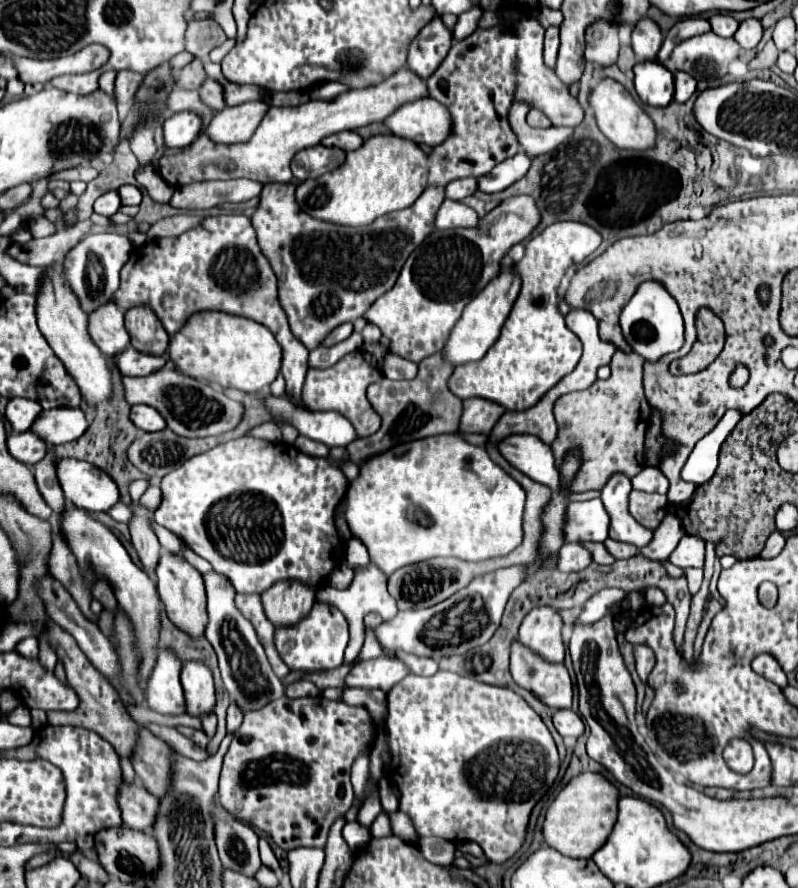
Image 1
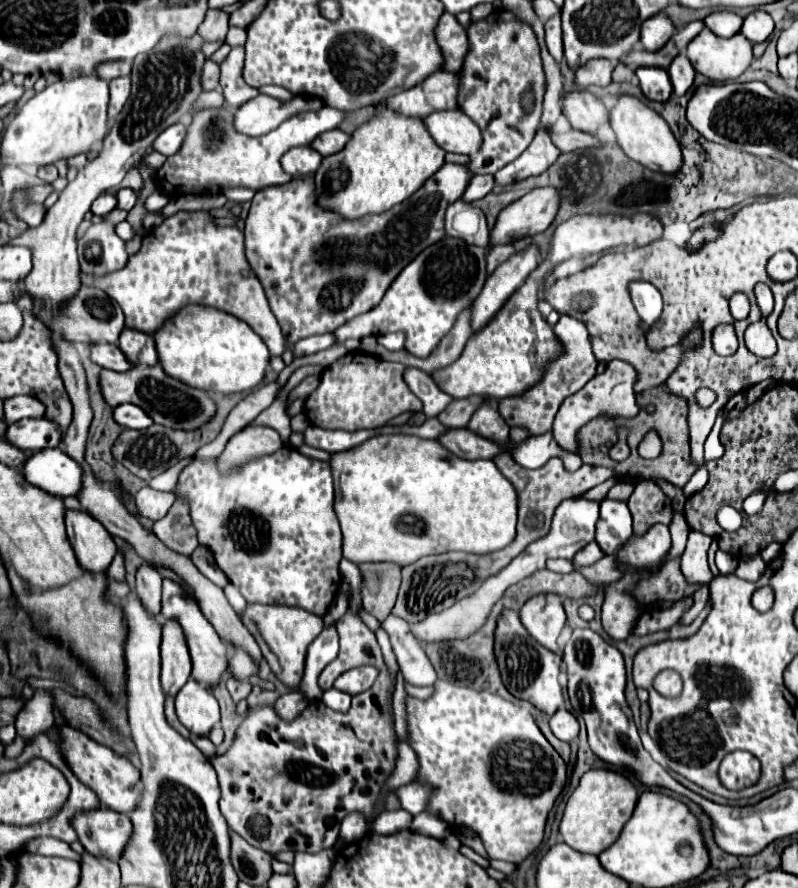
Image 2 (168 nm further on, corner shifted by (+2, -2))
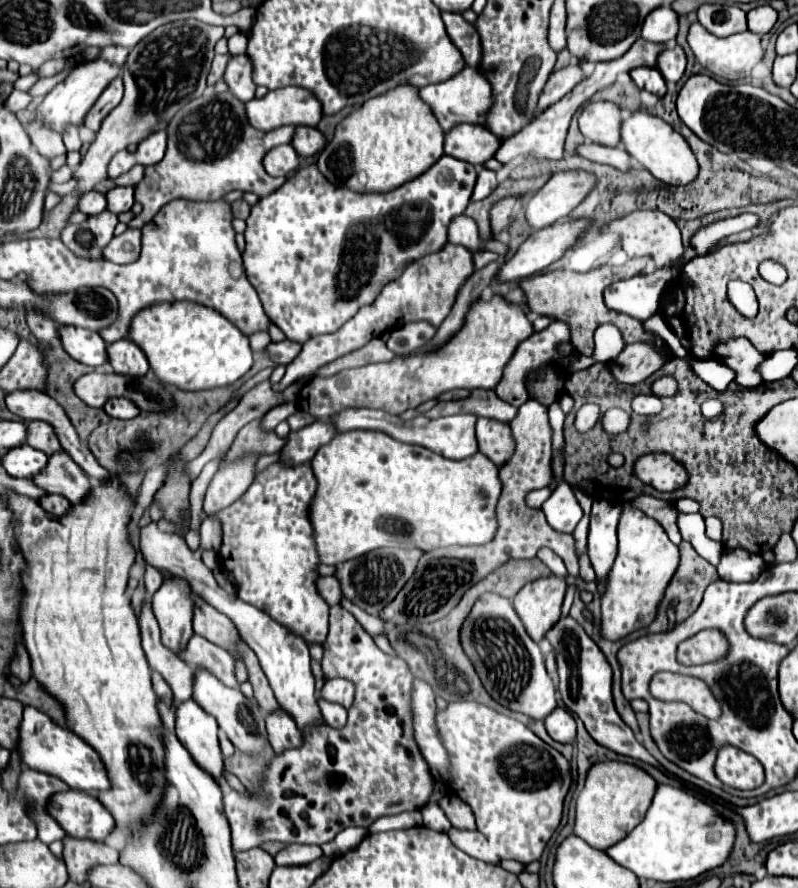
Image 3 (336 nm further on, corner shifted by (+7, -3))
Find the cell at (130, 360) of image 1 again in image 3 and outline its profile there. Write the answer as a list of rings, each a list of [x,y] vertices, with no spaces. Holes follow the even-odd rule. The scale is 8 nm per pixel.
[[[61,328],[59,330],[61,344],[65,352],[87,366],[103,366],[107,364],[107,344],[95,332],[83,332],[83,328]]]

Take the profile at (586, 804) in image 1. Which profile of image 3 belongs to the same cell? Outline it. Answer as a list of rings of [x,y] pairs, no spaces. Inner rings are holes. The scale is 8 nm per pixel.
[[[625,762],[593,764],[575,804],[573,834],[591,844],[591,848],[607,850],[609,846],[623,840],[631,832],[631,828],[635,828],[637,820],[645,816],[655,786],[657,782],[637,766]]]

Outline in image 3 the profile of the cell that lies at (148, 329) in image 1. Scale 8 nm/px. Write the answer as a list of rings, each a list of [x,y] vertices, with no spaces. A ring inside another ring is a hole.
[[[129,338],[117,340],[109,346],[109,364],[115,372],[125,376],[143,376],[149,370],[149,362],[143,350]]]

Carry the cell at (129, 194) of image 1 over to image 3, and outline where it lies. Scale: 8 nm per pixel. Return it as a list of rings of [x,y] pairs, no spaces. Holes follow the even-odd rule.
[[[117,186],[113,190],[109,190],[105,194],[107,198],[107,210],[115,212],[115,214],[121,214],[121,212],[127,212],[131,210],[133,206],[133,188],[123,188],[123,186]]]

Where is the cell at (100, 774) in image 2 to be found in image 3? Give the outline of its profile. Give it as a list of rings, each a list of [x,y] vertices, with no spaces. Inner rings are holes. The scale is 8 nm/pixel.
[[[25,706],[17,750],[21,754],[21,762],[25,762],[29,768],[51,772],[53,776],[59,776],[63,782],[71,784],[73,790],[81,790],[87,794],[111,790],[111,778],[99,754],[83,738],[79,738],[67,728],[57,726],[47,714],[39,712],[33,706]]]

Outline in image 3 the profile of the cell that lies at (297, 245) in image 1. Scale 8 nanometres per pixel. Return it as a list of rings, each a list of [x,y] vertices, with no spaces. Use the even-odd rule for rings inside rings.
[[[445,154],[419,180],[403,184],[391,196],[355,196],[355,192],[331,188],[315,164],[299,168],[279,190],[259,198],[245,220],[243,266],[261,298],[265,314],[289,340],[301,344],[313,336],[339,330],[361,306],[371,304],[387,282],[399,278],[407,264],[447,244],[447,224],[451,216],[465,212],[475,180],[475,166]]]

